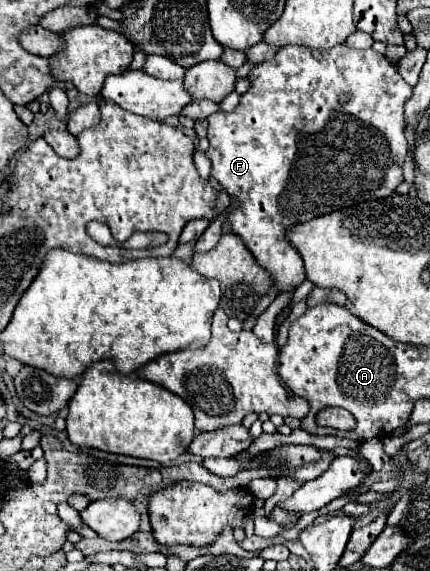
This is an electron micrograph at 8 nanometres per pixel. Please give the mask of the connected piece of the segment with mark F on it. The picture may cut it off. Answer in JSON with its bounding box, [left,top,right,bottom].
[206,43,412,293]

